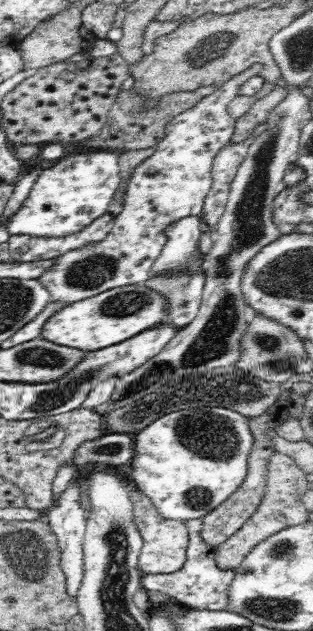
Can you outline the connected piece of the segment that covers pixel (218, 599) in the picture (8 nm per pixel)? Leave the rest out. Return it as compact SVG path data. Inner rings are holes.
M189 520L185 523L189 534L187 558L182 569L175 573L142 575L141 584L148 592L160 592L173 597L184 608L207 609L208 611L230 611L228 589L235 577L234 570L222 570L216 565L216 547L210 546L201 537L203 521Z

